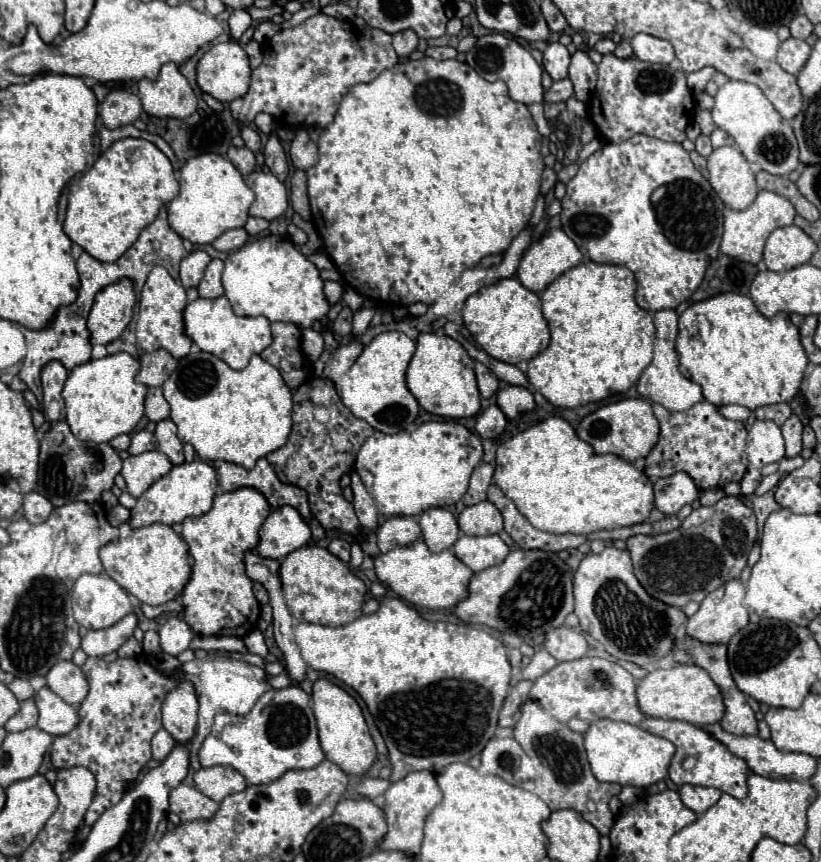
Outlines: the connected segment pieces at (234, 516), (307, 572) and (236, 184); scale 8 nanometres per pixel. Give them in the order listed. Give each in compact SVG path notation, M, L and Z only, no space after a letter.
M241 487L229 493L219 493L209 513L187 517L183 521L181 535L193 557L191 577L183 589L183 619L195 635L243 637L257 627L259 603L253 597L253 583L243 571L243 553L253 549L259 541L257 531L269 513L271 507L259 491Z
M305 545L291 551L279 563L283 595L293 617L331 627L351 623L361 617L361 603L367 587L359 577L349 571L349 567L339 557L335 557L327 549L317 545Z
M203 153L189 159L181 169L179 195L167 205L169 225L193 245L207 245L225 231L243 227L253 201L255 193L245 185L243 175L227 157L217 153Z

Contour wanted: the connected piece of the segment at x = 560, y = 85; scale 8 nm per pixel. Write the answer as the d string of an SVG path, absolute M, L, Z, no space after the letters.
M561 79L561 81L555 81L549 91L545 93L545 101L551 101L551 103L559 103L559 101L567 101L571 95L573 95L573 83L571 79Z

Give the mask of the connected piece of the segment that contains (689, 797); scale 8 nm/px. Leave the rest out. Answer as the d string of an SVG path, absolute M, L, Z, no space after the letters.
M681 785L679 795L681 795L681 801L683 801L691 811L695 811L697 815L701 815L701 813L705 813L709 807L713 807L713 805L719 801L721 791L715 789L715 787Z

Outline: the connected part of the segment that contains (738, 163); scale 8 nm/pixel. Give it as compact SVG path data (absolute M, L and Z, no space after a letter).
M735 145L715 149L707 159L709 183L731 209L747 209L759 193L755 175Z

